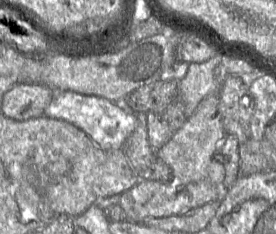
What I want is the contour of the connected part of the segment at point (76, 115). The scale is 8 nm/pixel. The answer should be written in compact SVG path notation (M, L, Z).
M54 90L54 96L43 116L64 120L74 125L105 149L122 149L137 123L136 113L131 112L129 108L125 99L113 102L100 96L84 95L69 90Z

